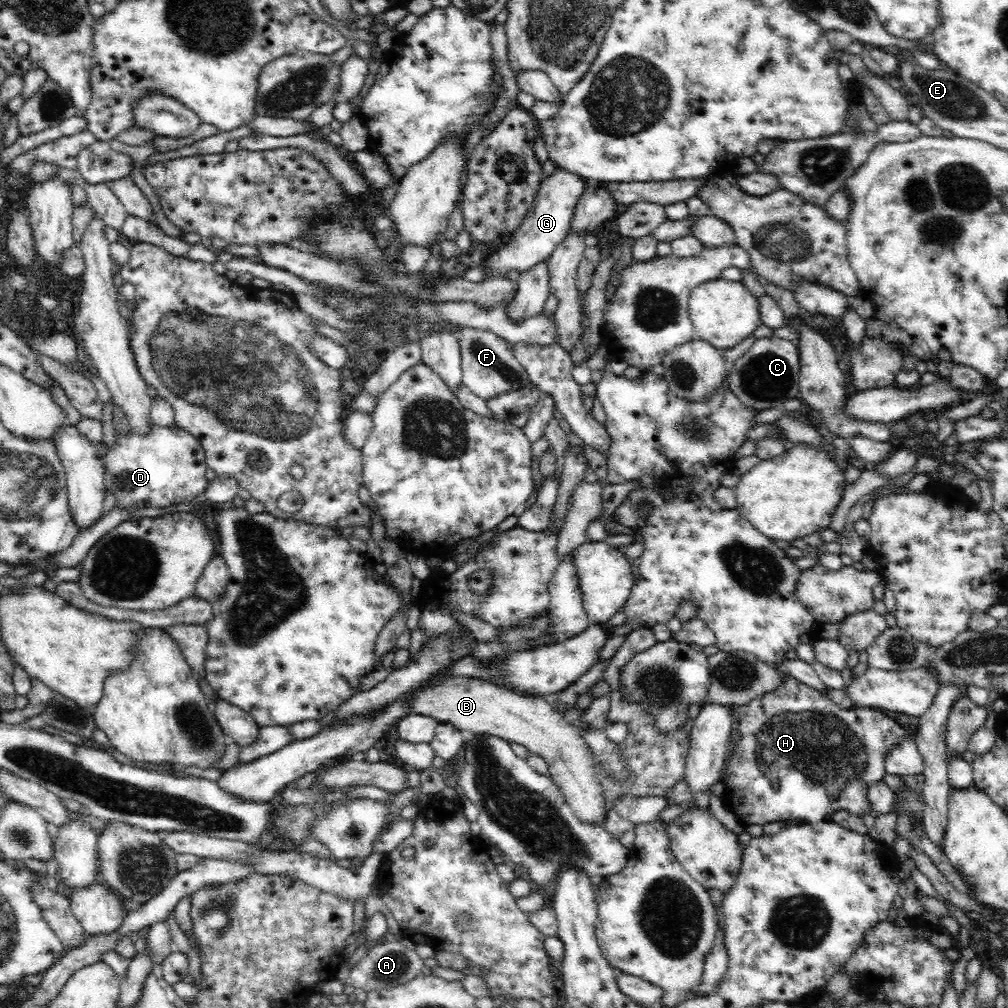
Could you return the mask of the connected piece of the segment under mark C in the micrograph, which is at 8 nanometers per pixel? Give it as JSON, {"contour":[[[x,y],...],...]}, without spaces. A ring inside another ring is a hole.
{"contour":[[[775,335],[755,340],[752,346],[732,364],[727,372],[728,391],[736,396],[744,407],[754,411],[766,410],[768,408],[783,409],[783,405],[790,399],[799,398],[799,356],[792,341],[780,339]]]}

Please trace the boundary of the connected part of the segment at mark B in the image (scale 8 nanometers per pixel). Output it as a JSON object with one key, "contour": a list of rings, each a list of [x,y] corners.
{"contour":[[[448,678],[438,684],[430,684],[426,690],[422,688],[412,698],[412,712],[432,717],[438,723],[450,723],[459,731],[469,730],[475,735],[498,737],[508,743],[522,745],[528,752],[538,754],[546,762],[550,780],[563,793],[566,804],[570,807],[576,820],[579,820],[580,824],[595,824],[595,826],[605,828],[609,804],[604,798],[604,785],[600,783],[598,776],[600,766],[586,744],[581,730],[567,723],[554,709],[549,698],[520,695],[505,687],[473,678]]]}

